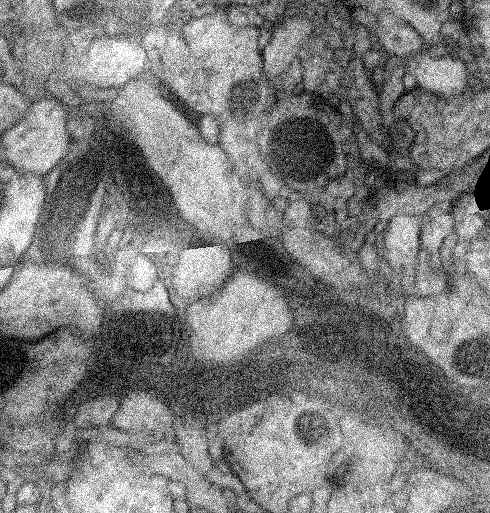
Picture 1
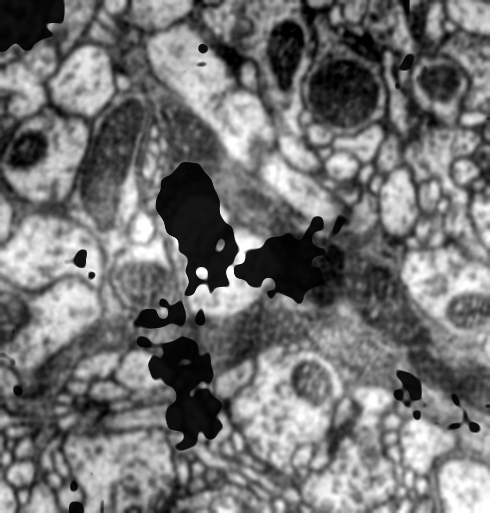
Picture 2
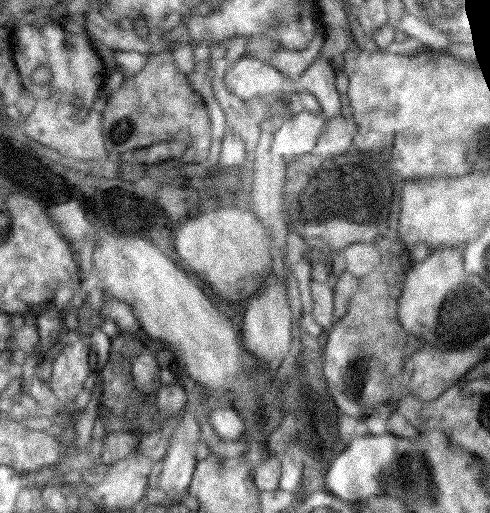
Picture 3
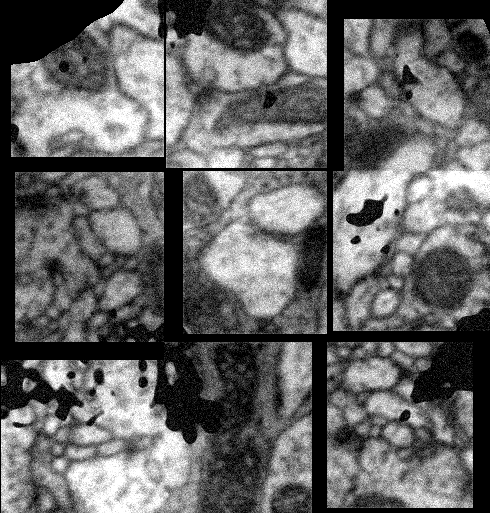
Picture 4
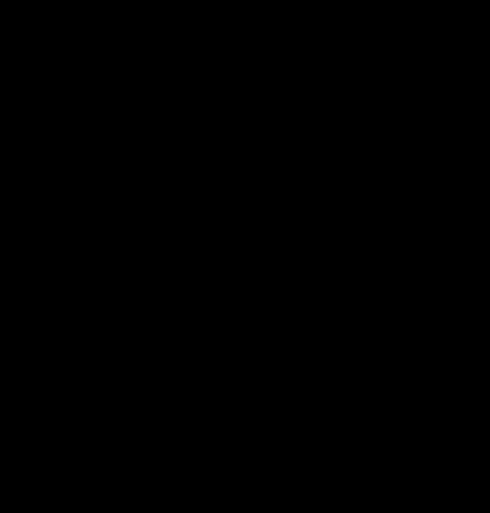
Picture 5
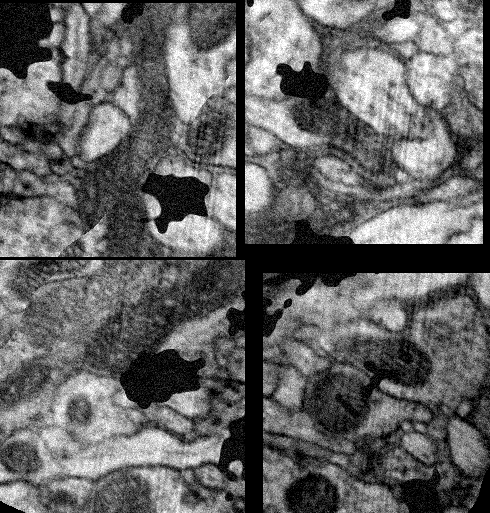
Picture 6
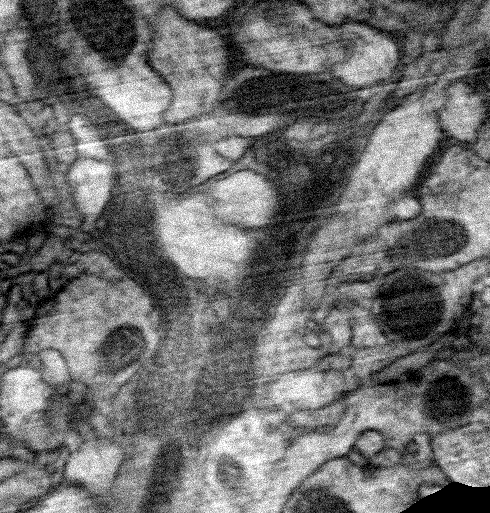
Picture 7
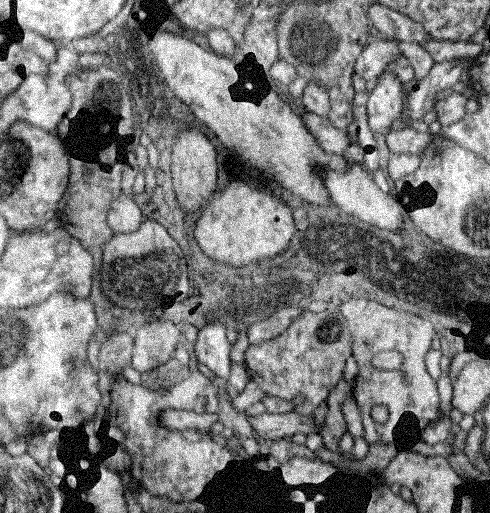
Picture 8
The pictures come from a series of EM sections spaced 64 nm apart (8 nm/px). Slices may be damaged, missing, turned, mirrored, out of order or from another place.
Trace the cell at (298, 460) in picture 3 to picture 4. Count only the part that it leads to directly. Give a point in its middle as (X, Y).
(474, 132)

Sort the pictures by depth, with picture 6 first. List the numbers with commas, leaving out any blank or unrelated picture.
6, 7, 2, 1, 4, 8, 3

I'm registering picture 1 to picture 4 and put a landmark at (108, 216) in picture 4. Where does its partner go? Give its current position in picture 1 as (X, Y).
(121, 409)

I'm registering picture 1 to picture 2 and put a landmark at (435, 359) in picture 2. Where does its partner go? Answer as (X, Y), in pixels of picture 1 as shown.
(436, 408)

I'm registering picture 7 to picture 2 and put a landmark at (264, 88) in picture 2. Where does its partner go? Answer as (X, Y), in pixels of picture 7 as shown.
(398, 228)

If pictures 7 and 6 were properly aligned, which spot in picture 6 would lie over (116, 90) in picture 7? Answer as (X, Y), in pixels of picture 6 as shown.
(182, 68)

